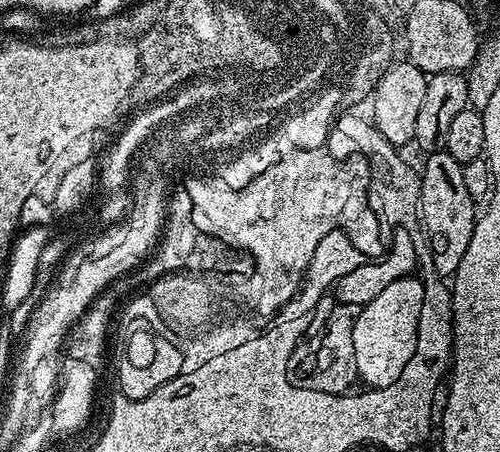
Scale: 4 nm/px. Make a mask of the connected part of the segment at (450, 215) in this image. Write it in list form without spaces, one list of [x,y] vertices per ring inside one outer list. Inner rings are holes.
[[[445,149],[431,151],[425,159],[426,164],[420,167],[420,227],[426,230],[426,235],[430,238],[430,263],[434,266],[433,274],[438,277],[450,277],[460,265],[460,257],[468,253],[468,241],[472,241],[476,218],[476,200],[464,186],[462,164],[457,163]]]

